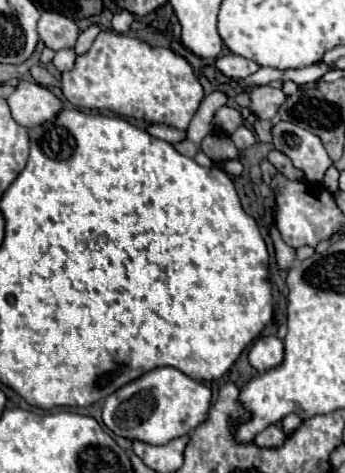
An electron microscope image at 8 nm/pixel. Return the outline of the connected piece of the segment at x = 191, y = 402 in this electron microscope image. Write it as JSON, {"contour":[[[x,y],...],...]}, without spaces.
{"contour":[[[172,366],[154,368],[142,374],[138,380],[118,388],[110,394],[102,406],[102,422],[116,434],[128,440],[140,440],[146,444],[166,444],[178,436],[184,436],[198,426],[210,408],[210,388],[188,378]]]}

